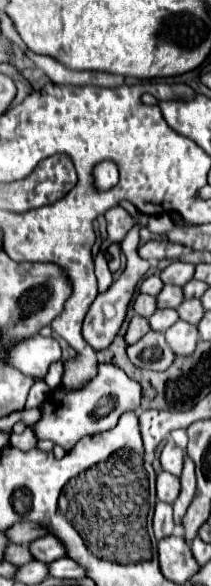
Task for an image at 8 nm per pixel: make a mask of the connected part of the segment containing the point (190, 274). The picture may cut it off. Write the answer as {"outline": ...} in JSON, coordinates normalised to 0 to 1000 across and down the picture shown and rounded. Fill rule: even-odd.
{"outline":[[[815,445],[758,466],[758,476],[777,483],[815,483],[815,486],[882,486],[891,480],[919,476],[919,452],[910,449],[872,449],[872,445]]]}

